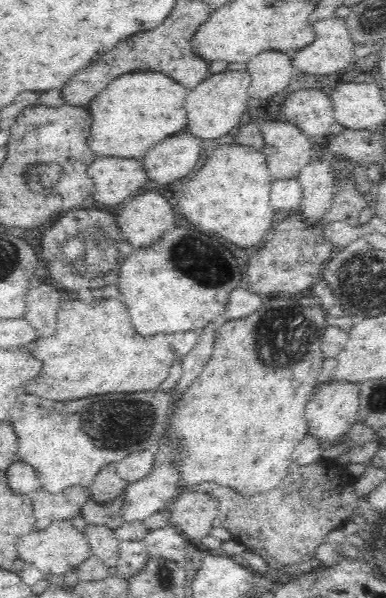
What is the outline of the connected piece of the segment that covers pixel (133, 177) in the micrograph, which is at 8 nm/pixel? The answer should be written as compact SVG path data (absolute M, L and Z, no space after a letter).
M108 156L96 158L88 168L88 176L93 183L90 198L99 208L118 206L137 194L148 182L142 160L118 159Z

